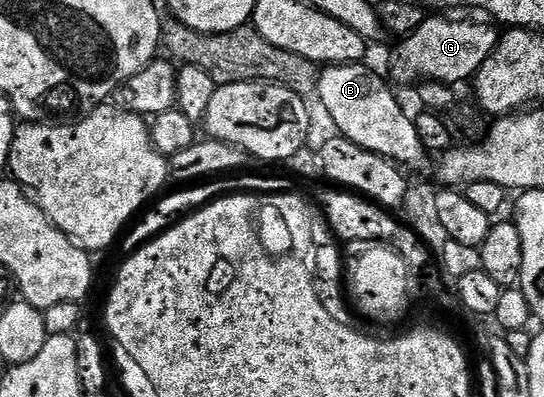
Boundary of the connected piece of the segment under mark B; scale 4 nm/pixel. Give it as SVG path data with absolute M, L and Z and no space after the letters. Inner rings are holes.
M352 62L342 66L325 66L321 70L315 98L316 101L321 101L322 108L329 113L329 118L337 129L334 131L340 137L381 158L388 158L398 167L421 166L425 162L427 151L420 142L414 119L405 115L400 100L393 95L394 87L382 78L369 64Z

